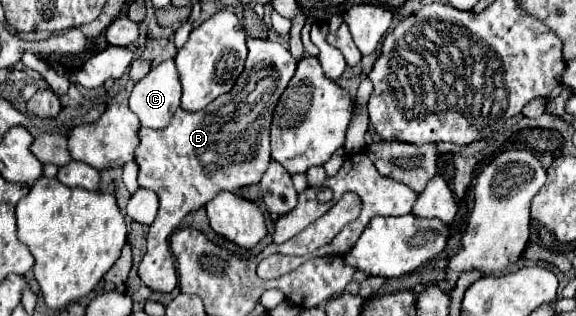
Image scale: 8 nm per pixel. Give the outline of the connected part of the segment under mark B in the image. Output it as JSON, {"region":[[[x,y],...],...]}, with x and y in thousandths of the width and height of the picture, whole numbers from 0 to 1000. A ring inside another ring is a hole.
{"region":[[[429,120],[432,177],[425,222],[401,291],[380,304],[359,348],[325,354],[307,342],[300,380],[283,411],[245,405],[234,513],[241,525],[241,589],[269,601],[276,620],[276,677],[259,718],[255,804],[241,835],[245,886],[269,924],[300,924],[307,899],[304,816],[293,785],[293,747],[328,671],[352,658],[387,601],[411,601],[450,582],[470,513],[467,399],[477,329],[512,234],[516,196],[484,133]]]}

